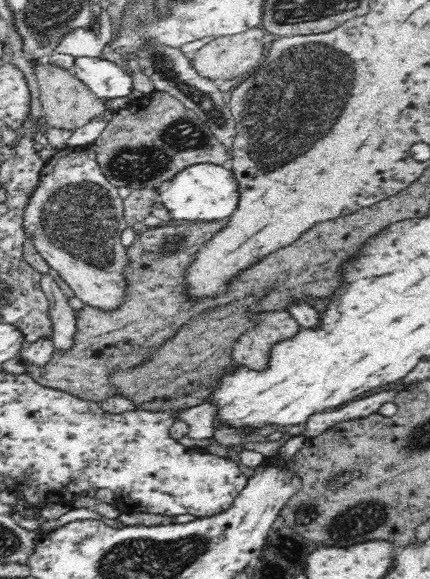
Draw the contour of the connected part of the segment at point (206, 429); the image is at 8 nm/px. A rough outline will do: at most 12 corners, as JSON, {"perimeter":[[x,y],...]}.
{"perimeter":[[205,401],[178,413],[188,437],[214,436],[215,403]]}

